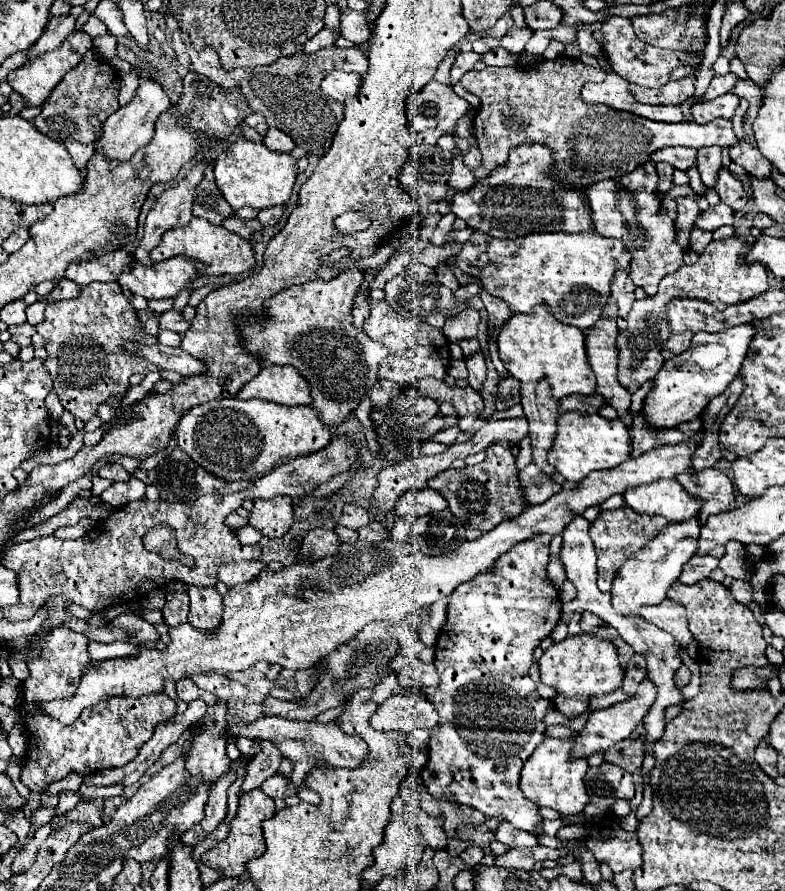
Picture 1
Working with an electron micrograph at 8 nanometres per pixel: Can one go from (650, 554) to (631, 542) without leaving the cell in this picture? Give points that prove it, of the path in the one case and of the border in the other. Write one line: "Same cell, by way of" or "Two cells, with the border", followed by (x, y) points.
Two cells, with the border (621, 568), (631, 555), (637, 554), (637, 551), (643, 549), (646, 544), (651, 542), (651, 539), (660, 535), (661, 531), (664, 530)

